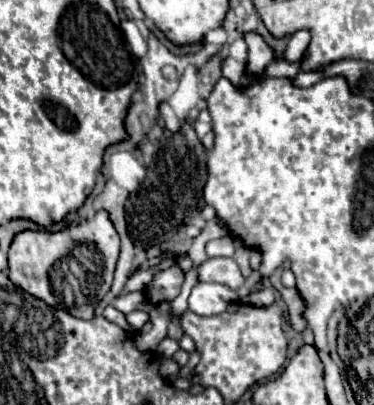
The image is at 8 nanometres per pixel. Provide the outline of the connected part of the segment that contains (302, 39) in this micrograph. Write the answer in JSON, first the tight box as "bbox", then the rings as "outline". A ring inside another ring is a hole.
{"bbox":[284,30,310,62],"outline":[[[300,30],[298,34],[294,34],[286,46],[286,52],[284,52],[284,60],[286,62],[298,62],[298,58],[302,58],[302,52],[304,48],[308,46],[310,42],[310,34],[306,30]]]}

